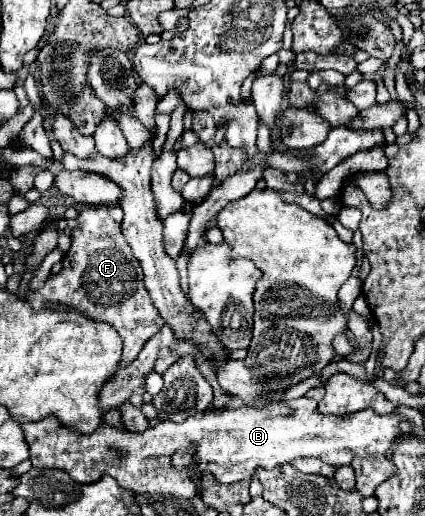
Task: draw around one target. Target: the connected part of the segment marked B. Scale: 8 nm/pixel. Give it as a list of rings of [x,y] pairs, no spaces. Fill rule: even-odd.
[[[300,397],[300,399],[292,399],[292,401],[278,401],[272,403],[274,407],[266,407],[266,409],[252,409],[252,407],[240,407],[240,409],[232,409],[232,411],[204,411],[200,415],[192,415],[182,423],[170,423],[170,421],[162,421],[156,427],[150,427],[144,433],[130,433],[118,427],[110,427],[110,425],[102,425],[100,429],[96,429],[90,435],[84,435],[80,431],[74,429],[66,429],[56,417],[46,417],[38,423],[26,423],[22,425],[26,441],[30,445],[30,461],[34,467],[38,469],[60,469],[66,471],[76,483],[96,483],[100,481],[100,477],[104,473],[108,473],[110,477],[116,477],[118,483],[126,489],[130,489],[132,493],[158,493],[158,495],[178,495],[182,499],[194,499],[198,495],[198,487],[196,481],[202,479],[204,473],[214,475],[214,479],[222,485],[230,485],[230,483],[238,483],[244,479],[250,479],[254,475],[254,471],[258,467],[264,469],[272,469],[276,465],[288,463],[296,457],[318,457],[328,465],[350,465],[352,459],[356,455],[372,455],[372,457],[392,457],[392,443],[396,439],[406,437],[408,433],[404,433],[400,429],[400,421],[404,421],[402,415],[390,413],[390,415],[376,415],[372,409],[364,409],[364,411],[356,411],[352,415],[322,415],[316,409],[316,401],[308,399],[308,397]],[[192,445],[196,445],[194,449],[194,463],[196,467],[190,471],[174,471],[172,469],[172,455],[180,449],[190,449]]]

